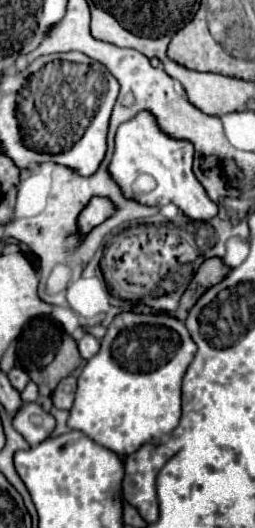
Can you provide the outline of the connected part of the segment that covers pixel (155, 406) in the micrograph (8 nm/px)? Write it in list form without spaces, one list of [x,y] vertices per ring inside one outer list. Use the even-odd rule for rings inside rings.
[[[120,313],[110,323],[100,351],[86,361],[80,377],[76,399],[70,409],[68,427],[86,433],[98,445],[114,451],[116,455],[130,455],[140,443],[160,443],[162,435],[168,435],[180,421],[180,385],[182,377],[196,355],[196,345],[190,339],[188,329],[178,319],[156,313]]]

